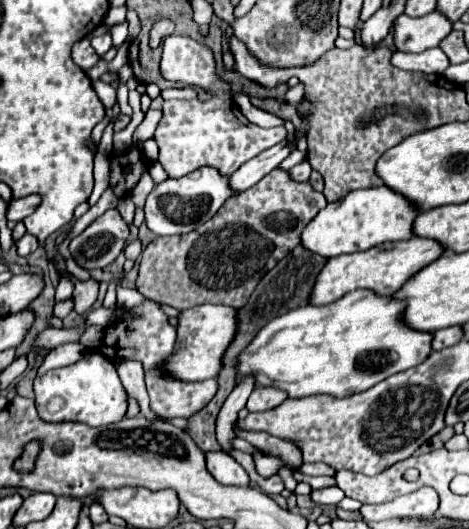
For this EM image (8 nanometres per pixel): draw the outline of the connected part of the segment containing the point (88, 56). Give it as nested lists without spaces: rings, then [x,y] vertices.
[[[83,38],[81,42],[77,42],[75,46],[73,46],[73,62],[79,66],[79,68],[83,68],[85,72],[87,70],[91,70],[97,62],[99,62],[99,56],[95,54],[95,50],[91,48],[91,44],[89,44],[89,40],[87,38]]]

